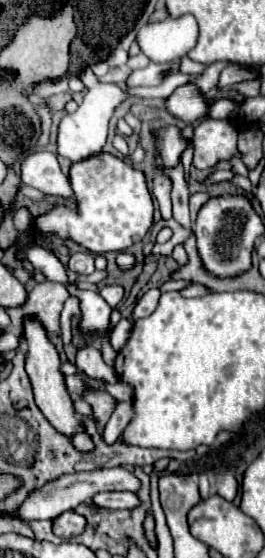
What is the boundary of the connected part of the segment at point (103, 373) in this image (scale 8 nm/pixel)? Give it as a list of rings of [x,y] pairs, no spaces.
[[[86,343],[82,349],[78,349],[76,367],[80,371],[84,371],[92,379],[104,379],[104,381],[110,381],[110,383],[118,381],[116,371],[102,361],[100,351],[94,345],[90,345],[90,343]]]

